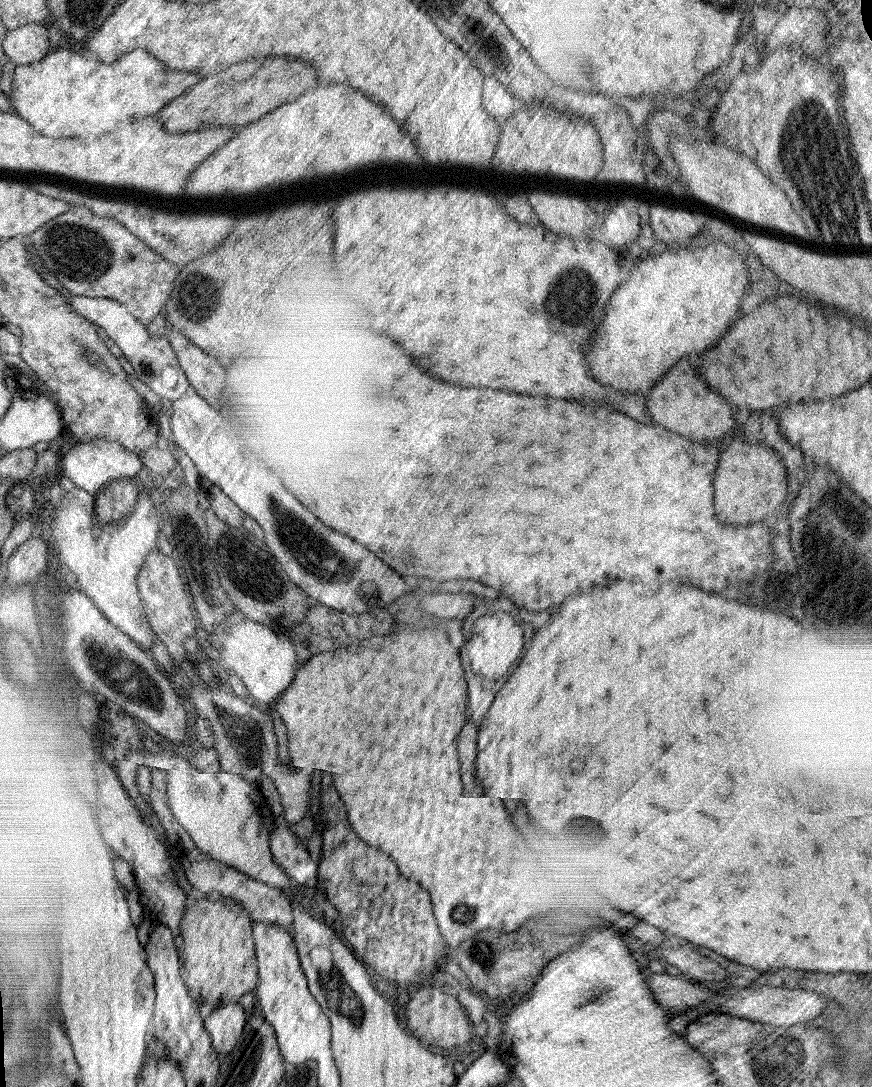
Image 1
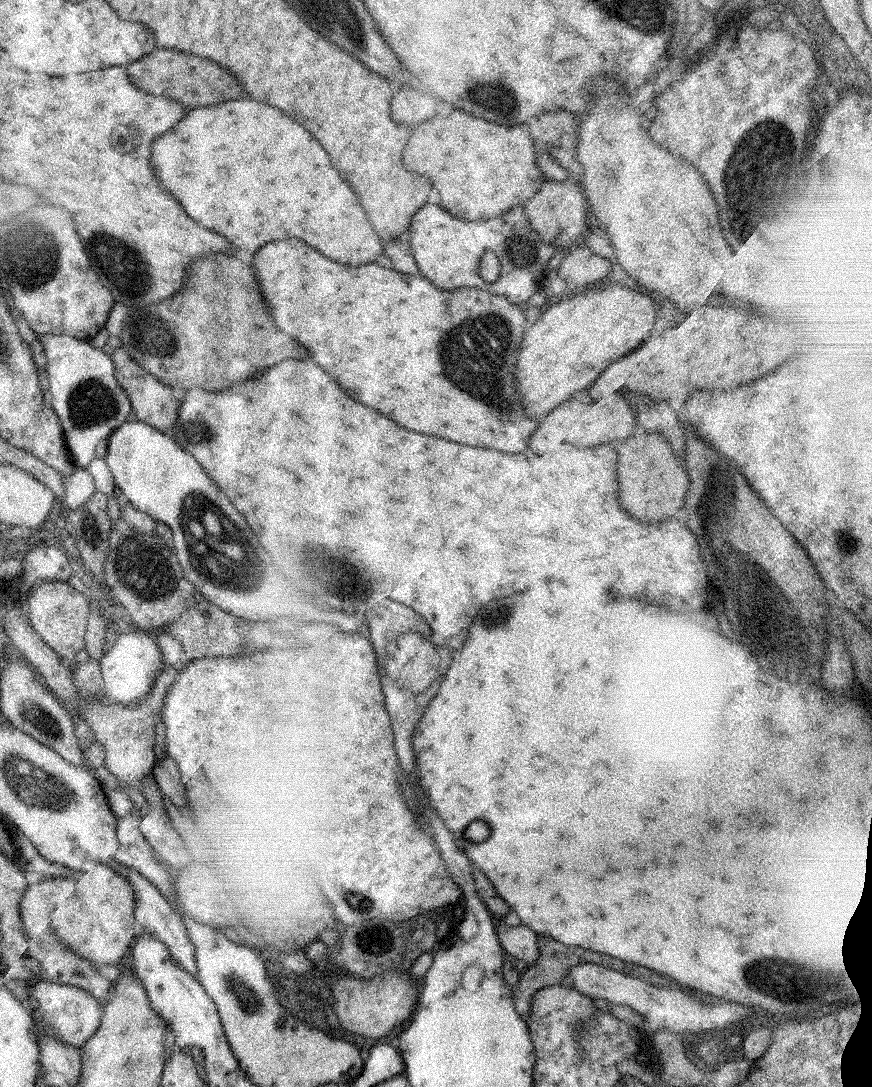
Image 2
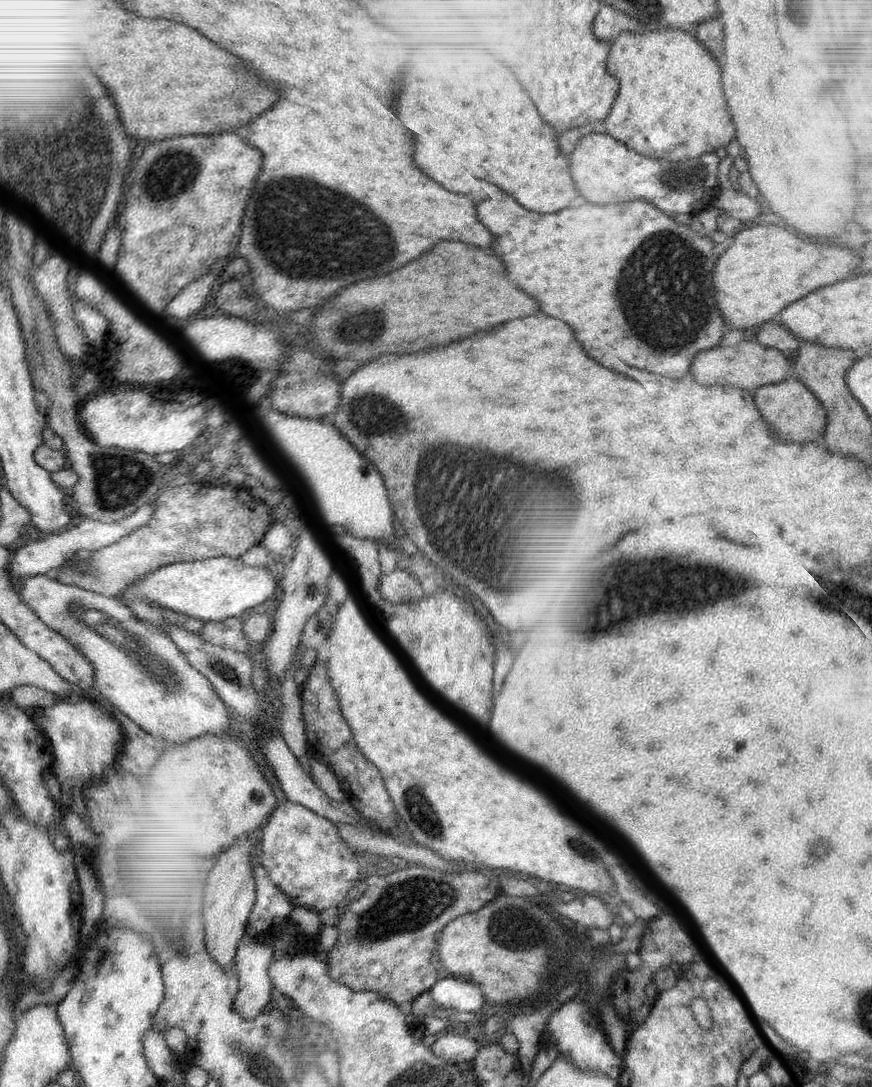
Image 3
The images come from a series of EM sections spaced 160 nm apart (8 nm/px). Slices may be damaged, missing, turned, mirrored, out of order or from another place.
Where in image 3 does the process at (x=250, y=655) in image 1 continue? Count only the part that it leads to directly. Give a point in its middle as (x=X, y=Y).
(x=205, y=590)

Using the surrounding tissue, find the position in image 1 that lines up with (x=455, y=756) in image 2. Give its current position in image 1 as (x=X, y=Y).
(x=530, y=736)

